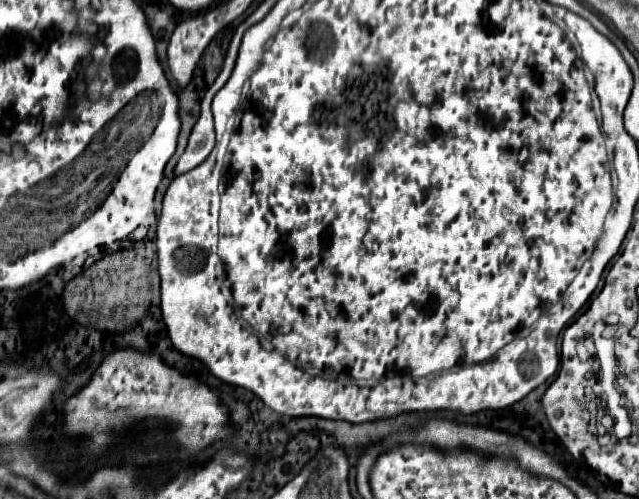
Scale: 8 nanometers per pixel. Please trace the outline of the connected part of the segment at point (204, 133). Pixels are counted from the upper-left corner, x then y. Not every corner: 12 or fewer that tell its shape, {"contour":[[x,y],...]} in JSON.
{"contour":[[211,94],[201,100],[201,116],[175,174],[199,166],[215,146]]}

